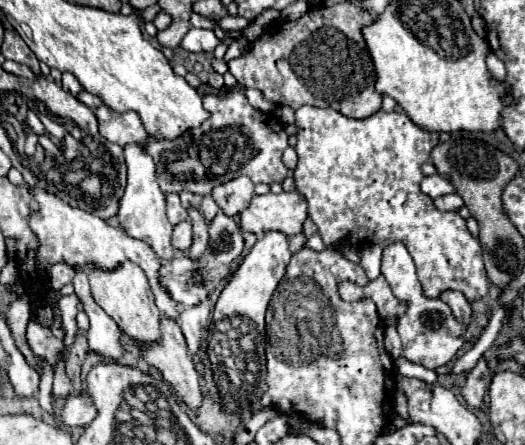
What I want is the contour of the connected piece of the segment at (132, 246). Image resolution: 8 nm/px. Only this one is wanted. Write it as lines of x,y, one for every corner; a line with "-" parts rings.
30,186
28,190
36,202
36,208
34,208
28,224
40,242
36,248
36,266
40,272
46,274
50,266
54,266
56,262
62,262
62,260
66,264
80,264
84,268
88,268
88,264
96,264
98,268
104,268
104,270
114,270
122,260
132,260
146,272
152,292
156,296
156,306
160,308
160,312
168,318
174,318
174,320
178,318
176,302
170,298
170,294
162,288
162,284
158,280
160,260
148,244
130,238
124,230
110,226
100,216
92,216
90,212
84,212
82,208
72,208
70,204
60,200
56,194
50,194
36,186

